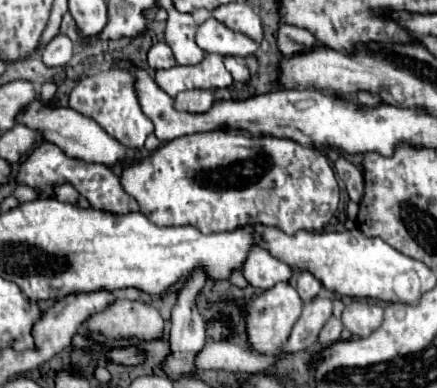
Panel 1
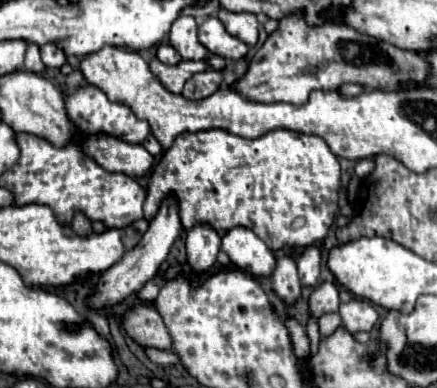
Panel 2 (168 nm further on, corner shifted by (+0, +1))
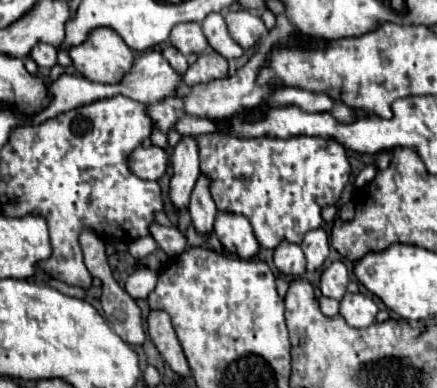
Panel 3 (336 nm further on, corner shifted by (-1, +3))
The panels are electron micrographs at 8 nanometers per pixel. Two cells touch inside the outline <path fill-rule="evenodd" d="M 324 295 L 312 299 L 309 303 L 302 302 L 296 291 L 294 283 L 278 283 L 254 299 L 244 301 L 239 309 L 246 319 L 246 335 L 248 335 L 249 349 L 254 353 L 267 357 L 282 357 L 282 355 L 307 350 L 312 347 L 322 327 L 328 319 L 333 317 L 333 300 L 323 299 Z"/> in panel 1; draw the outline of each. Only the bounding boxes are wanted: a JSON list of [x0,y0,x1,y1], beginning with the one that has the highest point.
[[239,282,304,357],[282,295,333,355]]

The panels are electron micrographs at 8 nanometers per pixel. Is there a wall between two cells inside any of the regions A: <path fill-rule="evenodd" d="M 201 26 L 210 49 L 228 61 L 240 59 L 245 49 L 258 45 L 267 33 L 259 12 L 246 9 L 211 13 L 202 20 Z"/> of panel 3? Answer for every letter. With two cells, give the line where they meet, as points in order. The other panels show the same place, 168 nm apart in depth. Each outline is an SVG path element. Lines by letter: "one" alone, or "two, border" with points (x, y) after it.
A: two, border (223, 13), (228, 33), (244, 49)

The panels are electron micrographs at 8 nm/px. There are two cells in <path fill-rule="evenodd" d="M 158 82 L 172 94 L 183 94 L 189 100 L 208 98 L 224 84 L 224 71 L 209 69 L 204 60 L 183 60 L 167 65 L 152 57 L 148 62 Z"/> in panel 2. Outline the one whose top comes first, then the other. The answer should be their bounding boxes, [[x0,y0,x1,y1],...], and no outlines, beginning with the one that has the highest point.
[[148,57,209,94],[182,69,224,100]]

